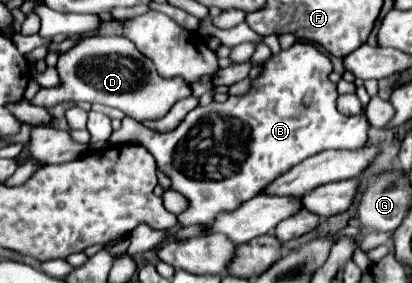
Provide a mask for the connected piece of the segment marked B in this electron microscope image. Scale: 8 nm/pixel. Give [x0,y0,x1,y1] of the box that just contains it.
[108,40,368,226]

